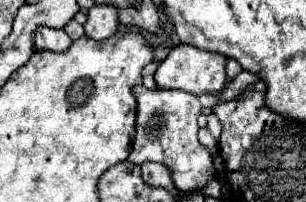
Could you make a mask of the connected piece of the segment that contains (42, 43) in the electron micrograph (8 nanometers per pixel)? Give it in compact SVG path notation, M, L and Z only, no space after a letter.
M40 26L36 30L34 42L36 42L36 50L54 50L54 52L68 50L68 46L72 44L70 36L64 30L48 28L48 26Z

